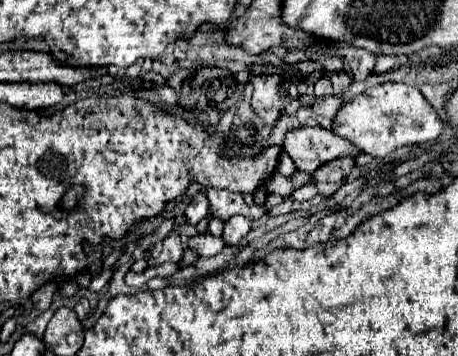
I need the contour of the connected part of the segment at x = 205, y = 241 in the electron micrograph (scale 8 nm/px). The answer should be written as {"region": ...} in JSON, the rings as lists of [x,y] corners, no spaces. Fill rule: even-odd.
{"region":[[[197,235],[197,237],[189,239],[189,247],[195,249],[201,257],[211,257],[225,249],[225,241],[221,237],[213,237],[213,235]]]}

